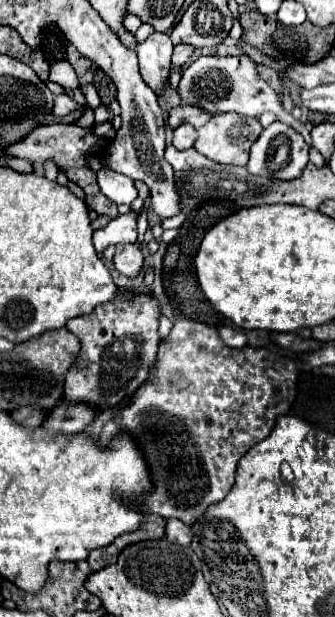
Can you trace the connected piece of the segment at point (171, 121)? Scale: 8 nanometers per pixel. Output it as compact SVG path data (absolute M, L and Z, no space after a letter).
M181 104L181 106L177 106L177 108L173 108L173 110L169 112L167 124L169 124L173 130L175 130L177 126L185 124L185 122L193 124L195 128L201 128L201 126L203 126L207 120L209 120L209 114L207 114L207 112L203 112L201 108Z

